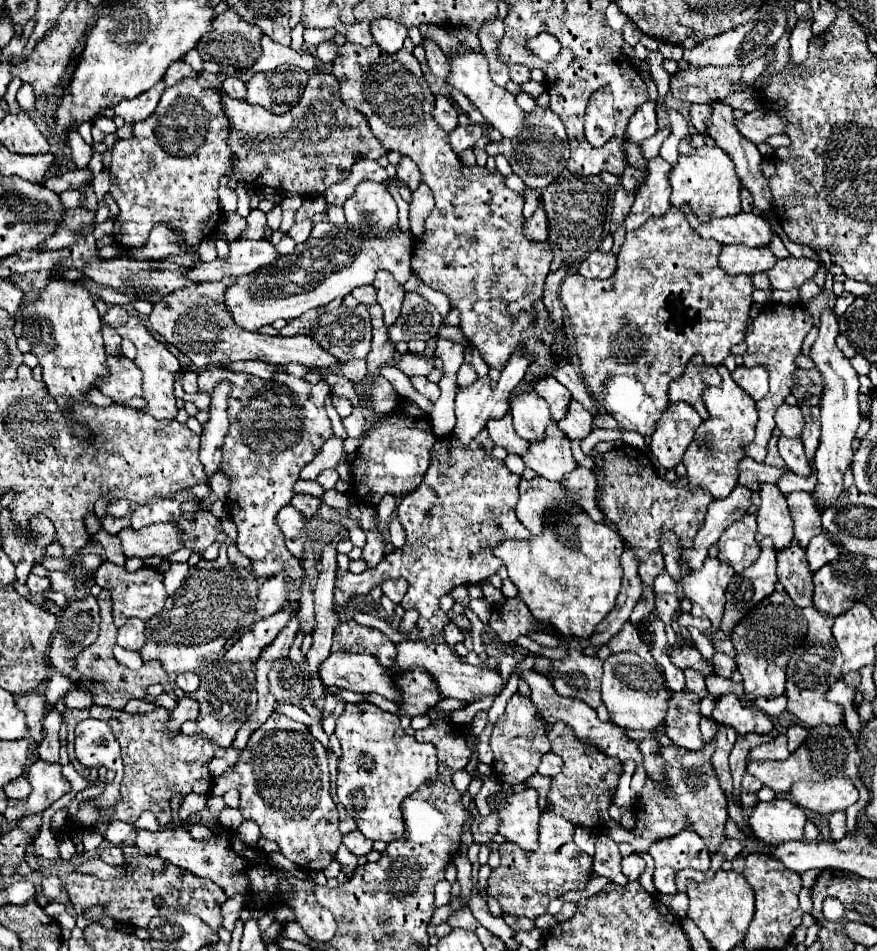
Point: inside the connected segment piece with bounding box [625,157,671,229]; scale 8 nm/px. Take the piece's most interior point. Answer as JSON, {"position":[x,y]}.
{"position":[652,200]}

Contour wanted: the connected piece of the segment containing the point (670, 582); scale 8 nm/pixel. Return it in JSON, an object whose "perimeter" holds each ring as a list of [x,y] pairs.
{"perimeter":[[[661,571],[653,583],[653,589],[655,593],[671,593],[671,595],[677,595],[677,583],[675,579],[667,573],[667,571]]]}

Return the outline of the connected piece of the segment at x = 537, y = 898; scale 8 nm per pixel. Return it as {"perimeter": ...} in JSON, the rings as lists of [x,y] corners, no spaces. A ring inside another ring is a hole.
{"perimeter":[[[543,813],[539,821],[539,849],[533,853],[525,853],[519,845],[507,841],[499,849],[501,865],[493,869],[485,893],[495,897],[503,909],[503,913],[515,917],[529,917],[535,919],[547,913],[547,905],[551,899],[565,895],[567,891],[583,891],[589,881],[589,867],[591,857],[573,841],[573,823],[555,815]]]}

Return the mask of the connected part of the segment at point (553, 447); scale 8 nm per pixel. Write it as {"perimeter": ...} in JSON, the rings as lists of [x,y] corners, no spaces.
{"perimeter":[[[551,423],[551,429],[547,429],[543,443],[529,447],[529,453],[523,457],[523,461],[539,477],[545,477],[549,481],[563,481],[571,471],[577,469],[577,461],[571,453],[571,443],[567,443],[567,437],[559,433],[555,423]]]}

